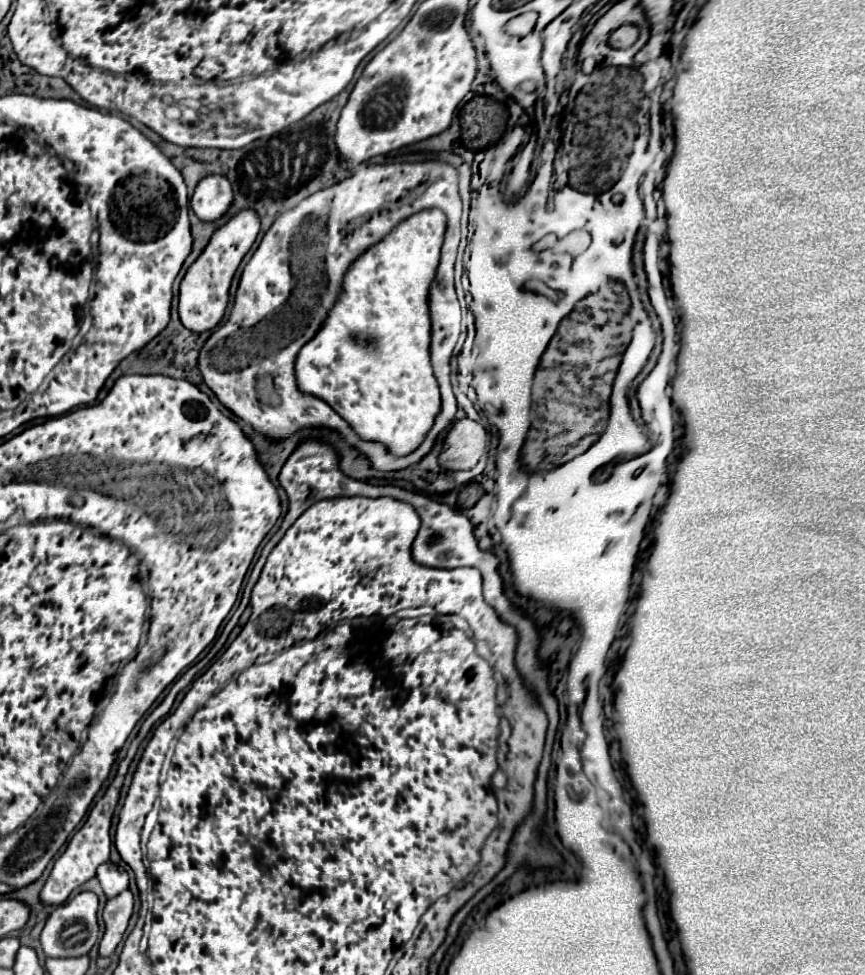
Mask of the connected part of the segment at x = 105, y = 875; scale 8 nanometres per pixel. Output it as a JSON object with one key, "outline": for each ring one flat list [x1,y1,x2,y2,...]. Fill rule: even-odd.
{"outline":[[107,861,107,863,101,863,97,867,97,875,95,875,101,883,101,889,103,893,111,899,115,895,119,895,123,889,129,887,129,875,123,867]]}

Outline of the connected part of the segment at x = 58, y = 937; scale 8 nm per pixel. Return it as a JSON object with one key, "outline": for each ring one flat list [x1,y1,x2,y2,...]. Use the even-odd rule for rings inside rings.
{"outline":[[81,891,73,899,59,905,51,917,47,919,43,931,41,931,41,947,47,957,79,957,87,955,91,947,95,945,99,937,99,925,97,925,97,905,99,899,91,891]]}

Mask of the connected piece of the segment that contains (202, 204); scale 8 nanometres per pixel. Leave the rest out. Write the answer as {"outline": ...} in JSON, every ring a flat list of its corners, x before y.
{"outline":[[207,175,197,183,195,193,191,197,191,207,199,219,215,221,229,209,231,201,233,201,233,191,227,177]]}

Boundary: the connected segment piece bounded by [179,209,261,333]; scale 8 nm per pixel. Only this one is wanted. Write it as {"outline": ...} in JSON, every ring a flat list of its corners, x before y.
{"outline":[[241,209,233,217,229,217,209,239,203,253,195,259,195,263,187,269,181,285,179,285,179,319,183,325,195,333,211,331,219,325,225,315,227,301,229,301,229,287,231,279,257,239,261,221,253,209]]}

